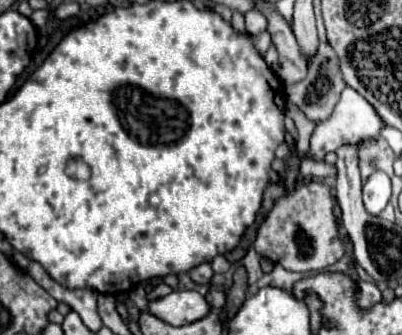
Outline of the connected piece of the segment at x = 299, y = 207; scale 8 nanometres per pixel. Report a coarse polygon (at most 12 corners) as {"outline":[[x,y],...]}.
{"outline":[[296,183],[258,227],[254,249],[288,271],[352,251],[326,183]]}

